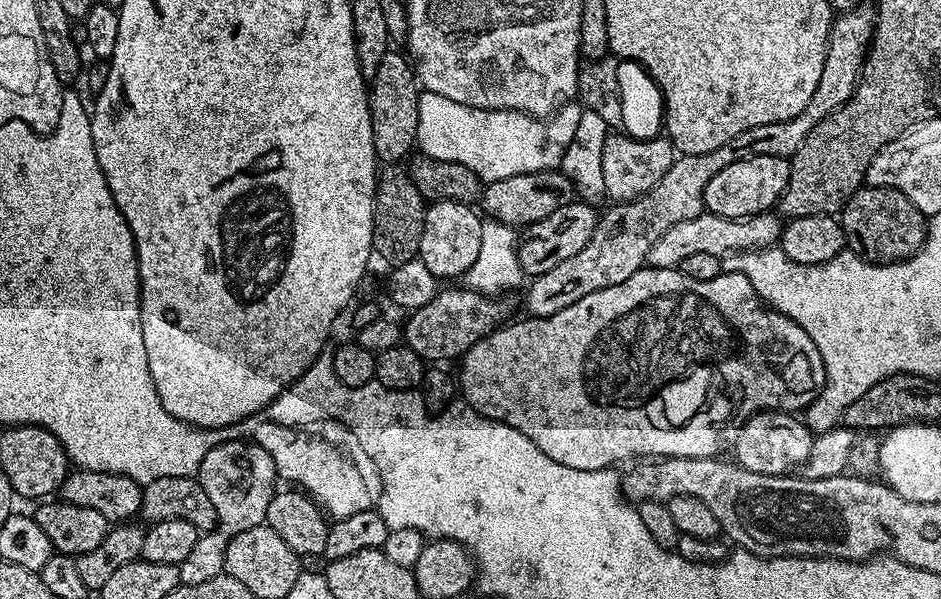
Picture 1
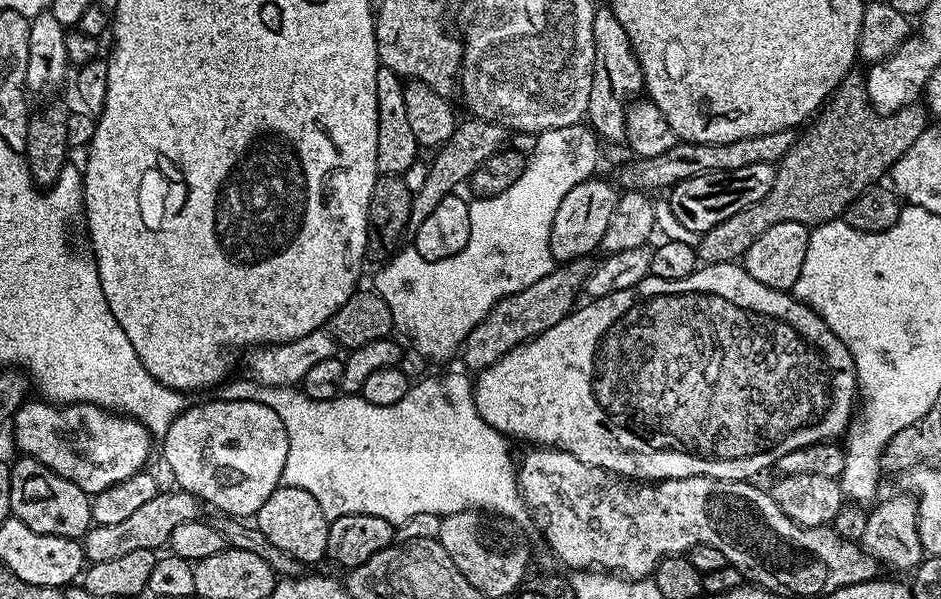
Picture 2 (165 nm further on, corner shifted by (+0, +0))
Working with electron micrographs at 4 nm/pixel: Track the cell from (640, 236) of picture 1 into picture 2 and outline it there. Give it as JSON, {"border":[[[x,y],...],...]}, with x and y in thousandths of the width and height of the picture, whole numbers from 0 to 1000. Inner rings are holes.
{"border":[[[625,431],[605,434],[588,446],[587,454],[580,457],[580,464],[572,464],[567,477],[559,477],[559,484],[550,484],[550,491],[533,497],[520,518],[516,531],[512,531],[512,538],[508,538],[504,551],[499,551],[499,558],[493,568],[491,594],[493,588],[494,611],[492,613],[506,614],[505,618],[520,614],[544,581],[557,574],[560,568],[566,568],[572,558],[584,551],[584,544],[597,538],[597,531],[601,531],[604,523],[609,519],[613,506],[612,492],[617,492],[622,467],[628,457],[630,446],[630,436]]]}

